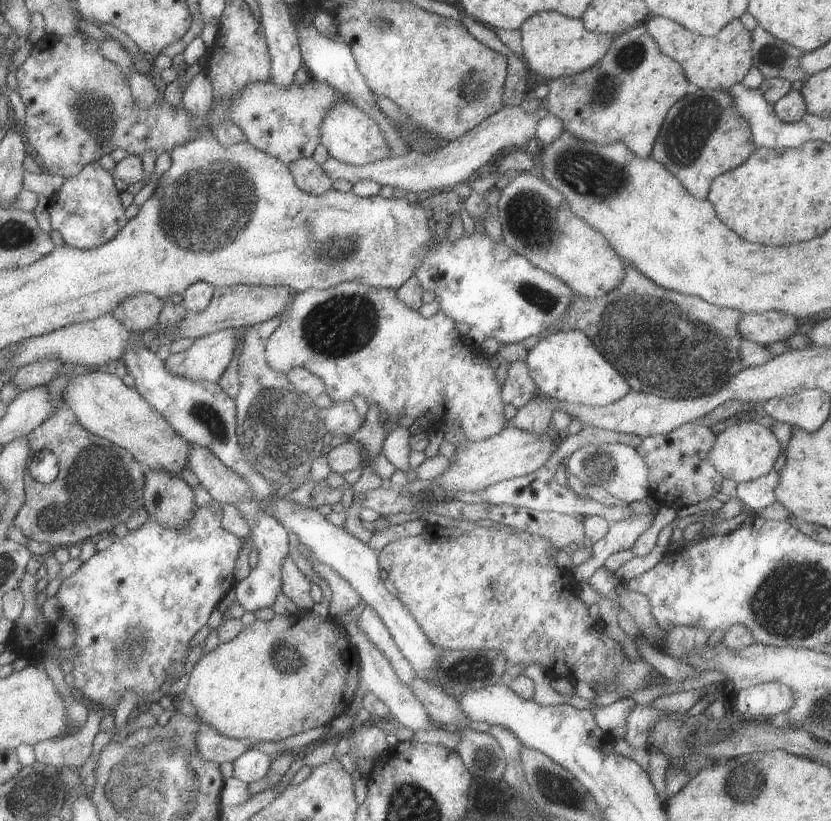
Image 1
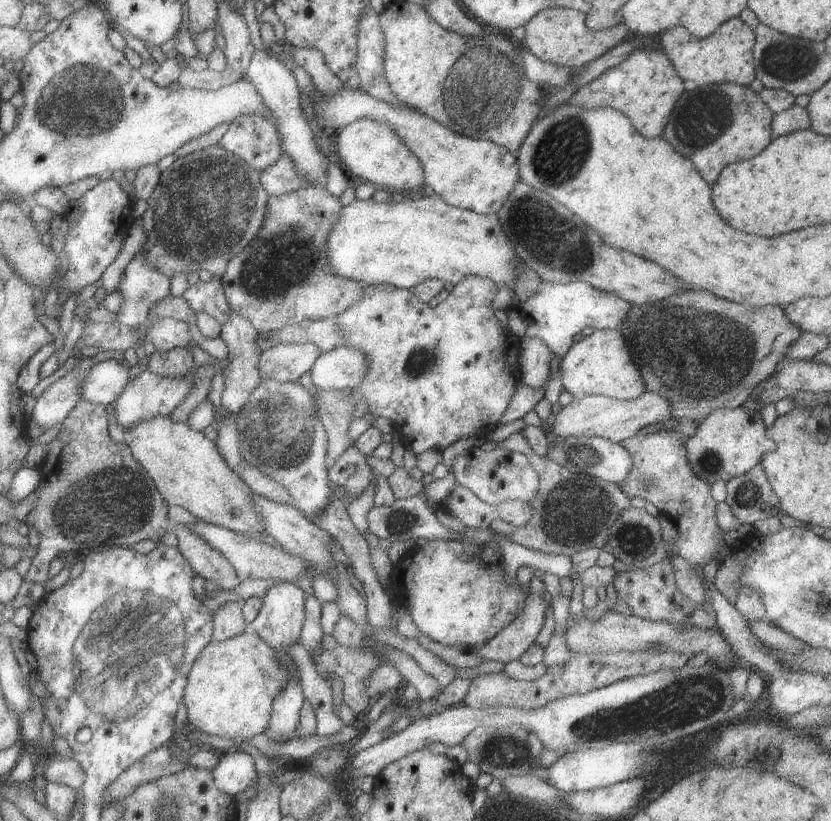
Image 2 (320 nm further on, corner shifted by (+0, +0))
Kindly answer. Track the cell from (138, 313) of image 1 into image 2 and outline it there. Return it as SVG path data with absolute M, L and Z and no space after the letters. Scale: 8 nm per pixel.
M152 318L149 320L150 328L148 330L146 340L152 342L153 346L156 348L157 352L164 353L165 351L170 351L171 349L187 349L189 352L191 350L187 347L189 342L193 341L191 335L189 335L189 329L187 329L187 323L183 321L176 321L172 318L162 318L159 320L154 320Z

